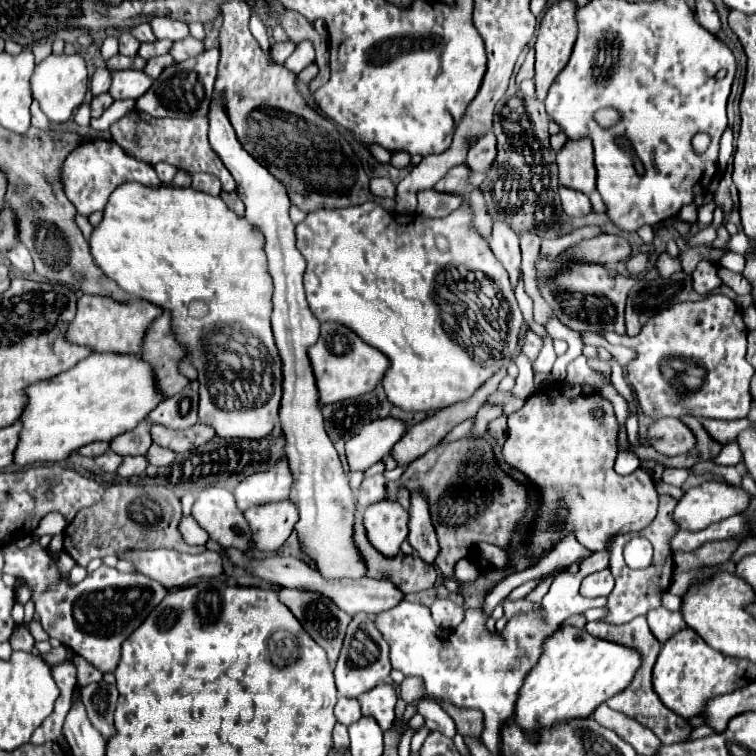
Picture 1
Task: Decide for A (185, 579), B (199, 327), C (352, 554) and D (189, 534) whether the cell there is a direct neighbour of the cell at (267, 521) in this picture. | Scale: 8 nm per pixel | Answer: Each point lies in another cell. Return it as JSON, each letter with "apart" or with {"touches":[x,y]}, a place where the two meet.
{"A":"apart","B":"apart","C":{"touches":[297,512]},"D":"apart"}

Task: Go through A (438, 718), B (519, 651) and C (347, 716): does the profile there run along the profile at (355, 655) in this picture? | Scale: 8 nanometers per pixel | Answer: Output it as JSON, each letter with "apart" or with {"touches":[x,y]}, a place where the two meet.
{"A":"apart","B":{"touches":[384,639]},"C":{"touches":[346,696]}}

